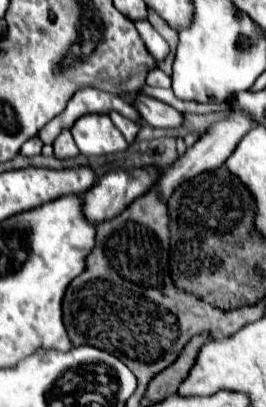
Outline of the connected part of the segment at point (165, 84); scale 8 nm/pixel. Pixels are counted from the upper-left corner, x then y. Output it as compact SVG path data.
M153 69L147 75L147 85L149 87L163 87L163 89L171 89L171 77L165 75L161 69Z

